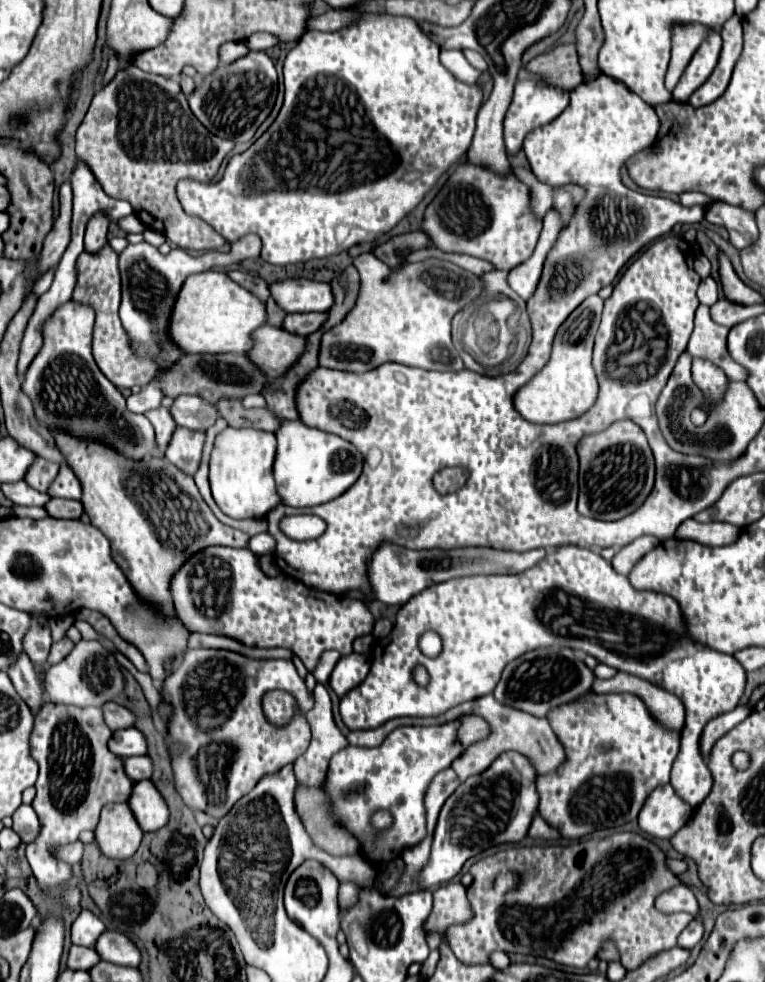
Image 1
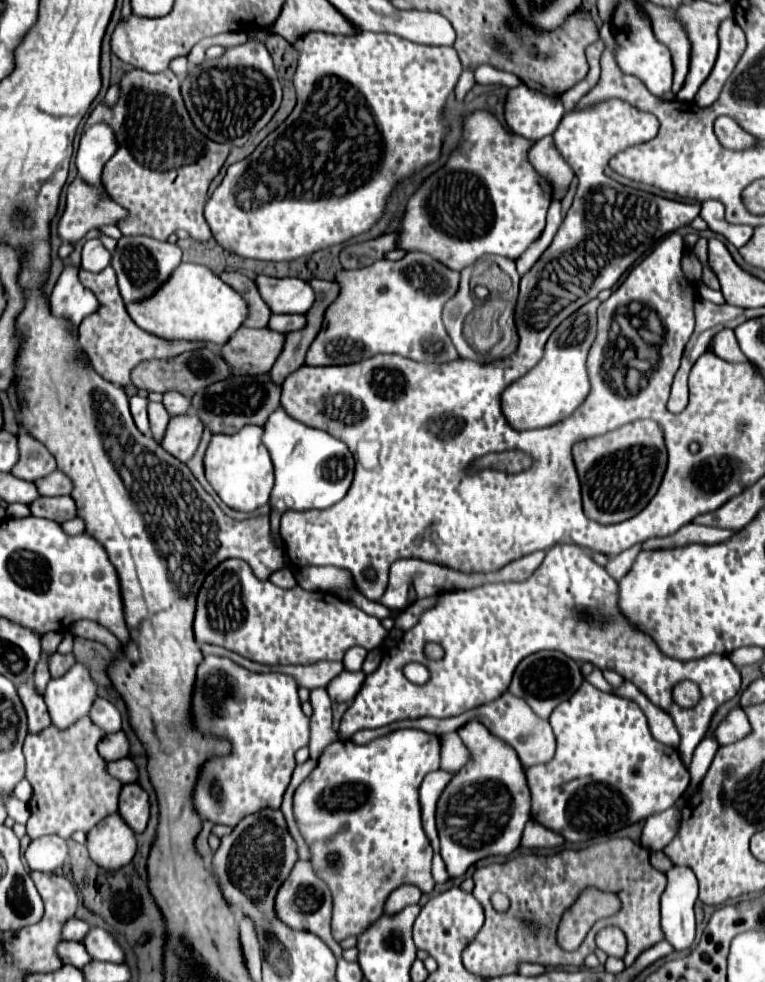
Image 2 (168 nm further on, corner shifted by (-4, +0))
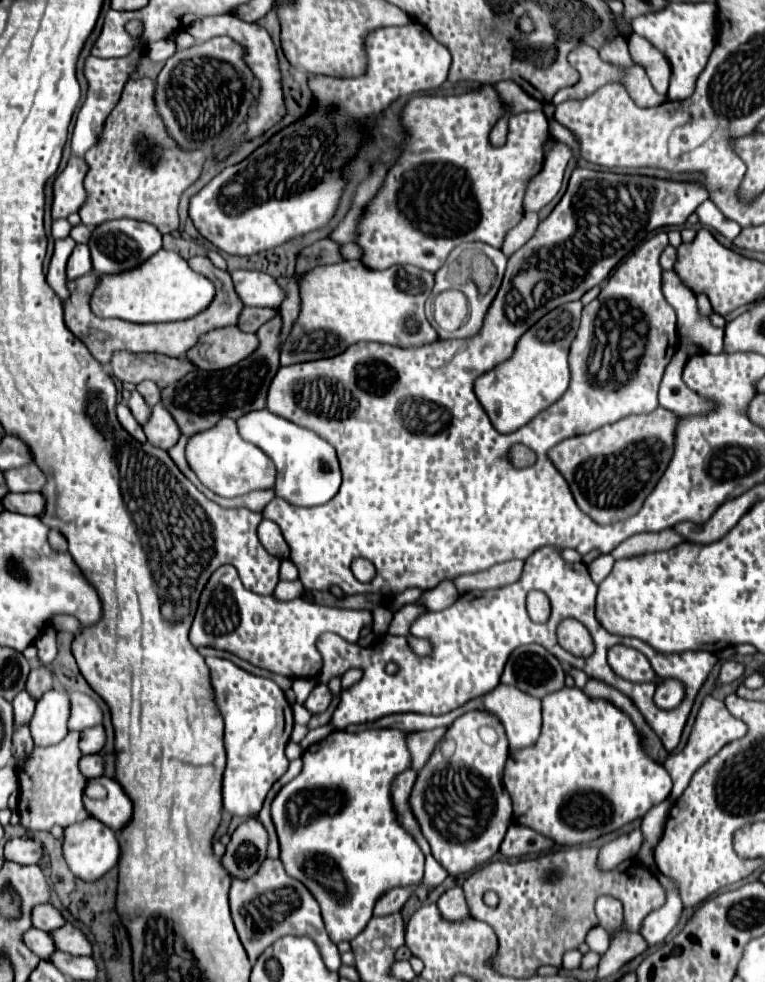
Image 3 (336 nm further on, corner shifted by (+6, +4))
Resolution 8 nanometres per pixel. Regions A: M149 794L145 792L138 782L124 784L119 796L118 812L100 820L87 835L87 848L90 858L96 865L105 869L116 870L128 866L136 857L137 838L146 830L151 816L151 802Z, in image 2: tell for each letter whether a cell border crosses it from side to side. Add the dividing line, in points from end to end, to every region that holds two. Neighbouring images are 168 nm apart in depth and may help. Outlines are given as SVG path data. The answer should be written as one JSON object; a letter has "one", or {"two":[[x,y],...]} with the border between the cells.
{"A":{"two":[[117,813],[126,823],[136,834]]}}

